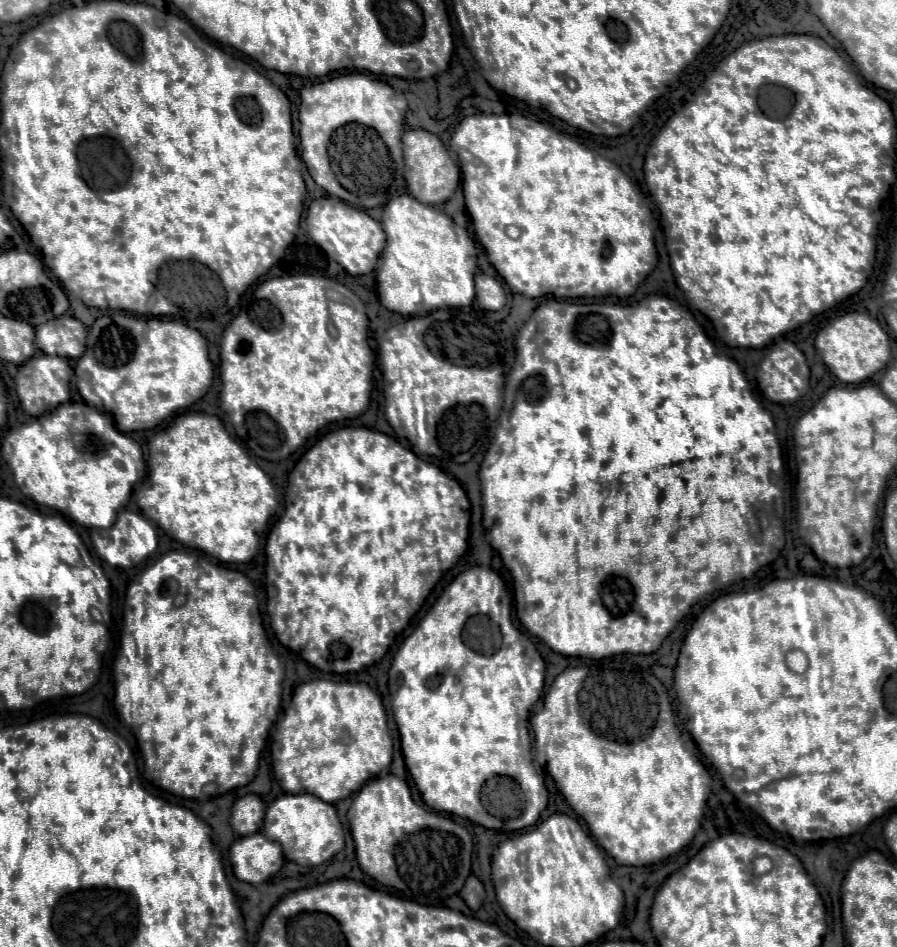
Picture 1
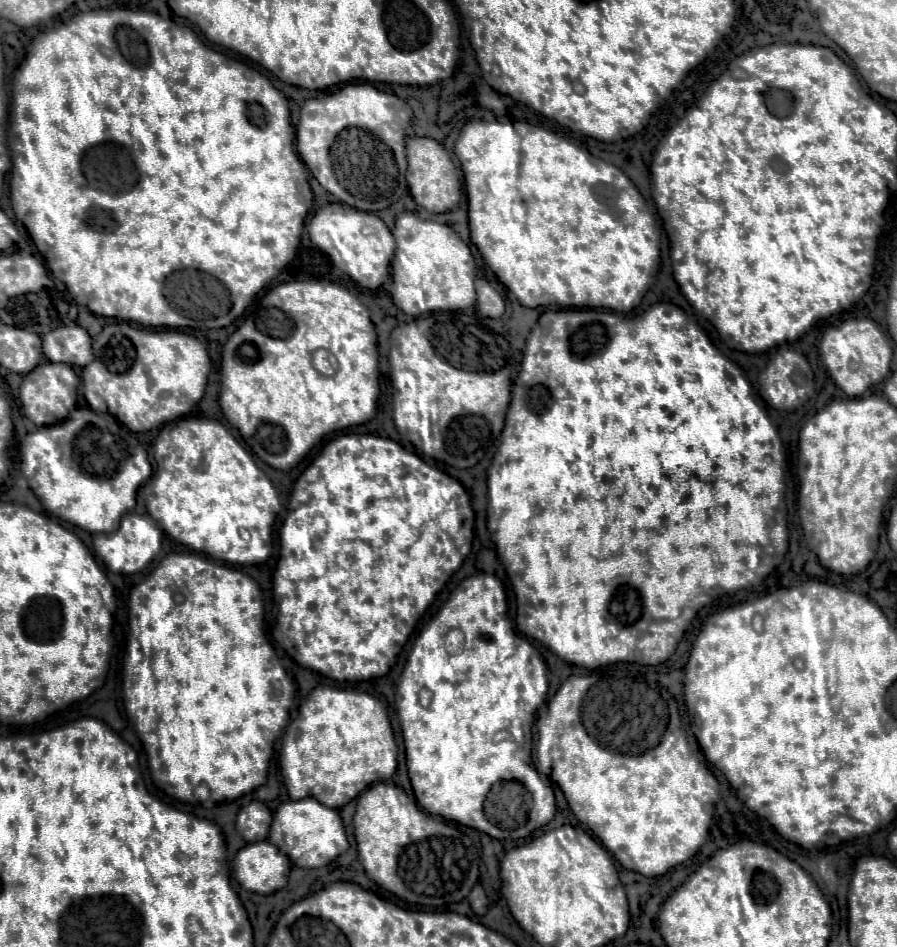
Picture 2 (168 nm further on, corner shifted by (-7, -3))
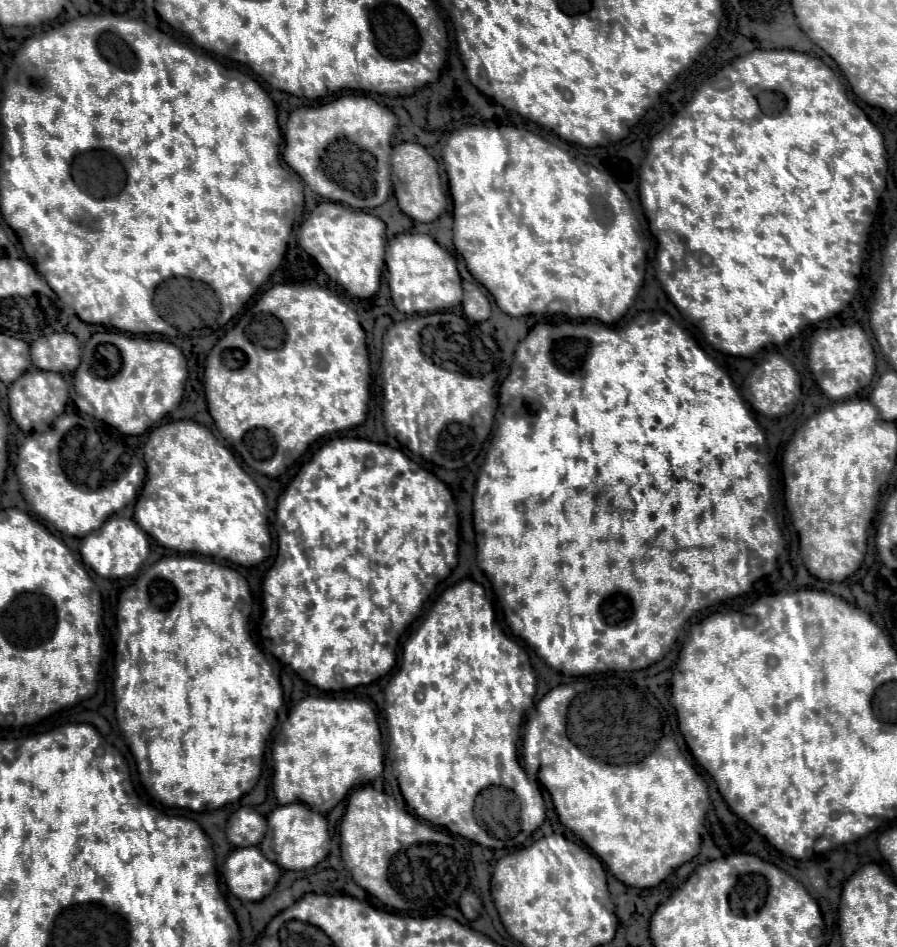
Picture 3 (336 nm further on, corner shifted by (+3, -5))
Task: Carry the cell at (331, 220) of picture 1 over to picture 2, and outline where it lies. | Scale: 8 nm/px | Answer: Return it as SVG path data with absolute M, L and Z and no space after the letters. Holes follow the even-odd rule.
M335 202L317 210L307 226L307 232L311 242L319 250L323 250L331 258L331 262L339 270L349 274L359 286L375 290L387 280L389 264L395 252L395 240L391 230L379 216L371 212L359 212L347 204Z

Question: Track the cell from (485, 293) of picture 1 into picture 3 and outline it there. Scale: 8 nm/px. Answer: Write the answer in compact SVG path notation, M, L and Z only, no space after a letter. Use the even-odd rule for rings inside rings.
M463 282L463 312L469 322L483 322L491 316L491 304L475 282Z

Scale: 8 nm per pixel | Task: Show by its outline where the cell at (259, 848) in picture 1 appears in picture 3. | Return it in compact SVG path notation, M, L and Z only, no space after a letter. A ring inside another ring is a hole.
M257 846L233 850L223 866L229 892L239 900L261 900L277 884L281 868L269 862Z

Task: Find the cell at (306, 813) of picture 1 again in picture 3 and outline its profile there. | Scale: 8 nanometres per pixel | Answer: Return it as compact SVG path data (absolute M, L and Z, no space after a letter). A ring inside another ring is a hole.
M295 802L289 806L279 806L267 816L267 834L259 844L259 850L277 862L283 870L307 870L317 866L329 854L329 832L323 814L309 810L305 804Z

